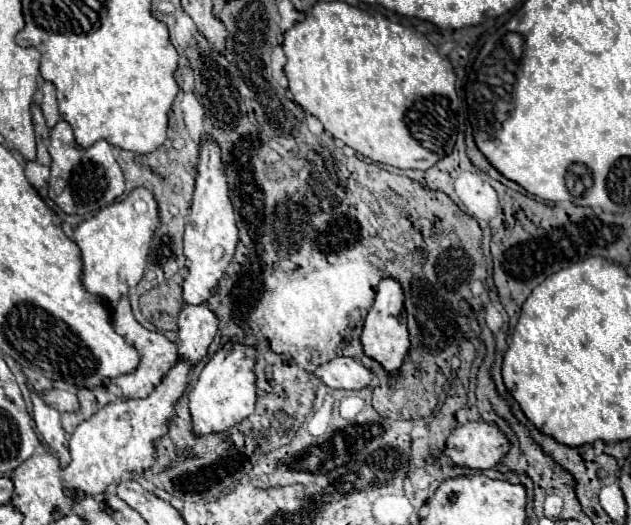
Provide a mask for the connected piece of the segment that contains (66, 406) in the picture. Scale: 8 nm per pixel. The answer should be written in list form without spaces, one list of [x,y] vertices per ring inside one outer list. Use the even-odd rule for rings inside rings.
[[[47,390],[47,392],[37,392],[49,406],[53,406],[57,412],[73,412],[79,408],[77,396],[73,392],[65,390]]]

